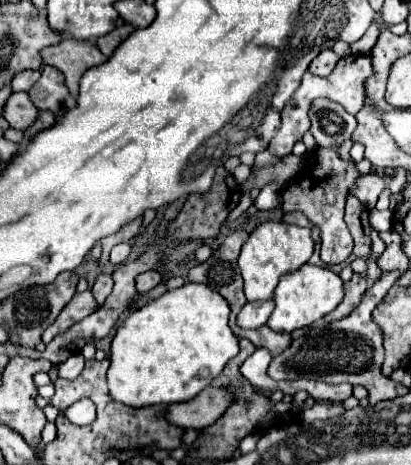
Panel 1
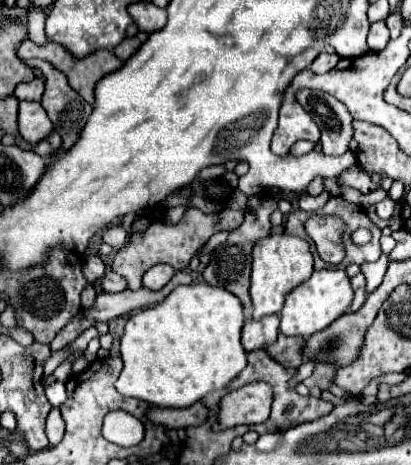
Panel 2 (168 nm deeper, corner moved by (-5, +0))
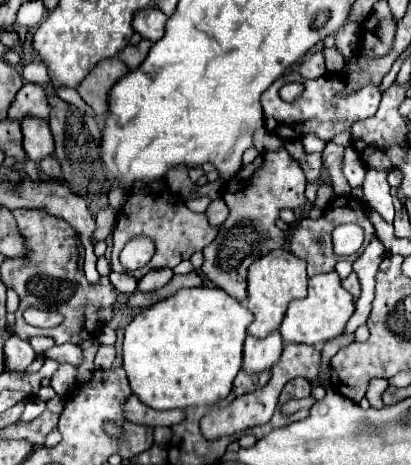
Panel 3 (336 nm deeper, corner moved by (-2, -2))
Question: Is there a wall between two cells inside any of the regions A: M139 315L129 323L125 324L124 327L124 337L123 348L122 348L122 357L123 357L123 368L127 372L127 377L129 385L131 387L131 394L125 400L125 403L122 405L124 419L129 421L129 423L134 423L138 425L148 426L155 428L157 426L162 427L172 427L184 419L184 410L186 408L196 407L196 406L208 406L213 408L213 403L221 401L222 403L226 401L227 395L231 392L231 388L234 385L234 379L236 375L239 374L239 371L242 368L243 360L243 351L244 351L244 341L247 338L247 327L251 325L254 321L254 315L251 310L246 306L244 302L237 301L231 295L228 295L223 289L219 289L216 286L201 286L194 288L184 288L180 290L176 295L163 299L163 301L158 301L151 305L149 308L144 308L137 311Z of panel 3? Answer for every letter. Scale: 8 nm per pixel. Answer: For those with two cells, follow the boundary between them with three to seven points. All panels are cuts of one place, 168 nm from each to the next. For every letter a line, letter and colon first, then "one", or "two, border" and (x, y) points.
A: two, border (132, 391), (143, 403), (152, 408), (158, 410), (178, 408), (183, 410)

